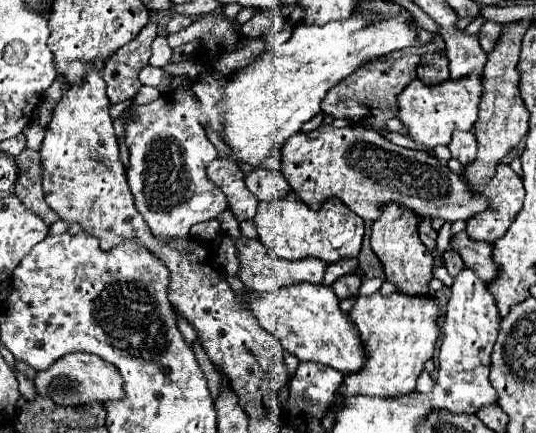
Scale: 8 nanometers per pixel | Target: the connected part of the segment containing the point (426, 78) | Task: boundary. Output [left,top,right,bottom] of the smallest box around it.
[418,53,450,85]

